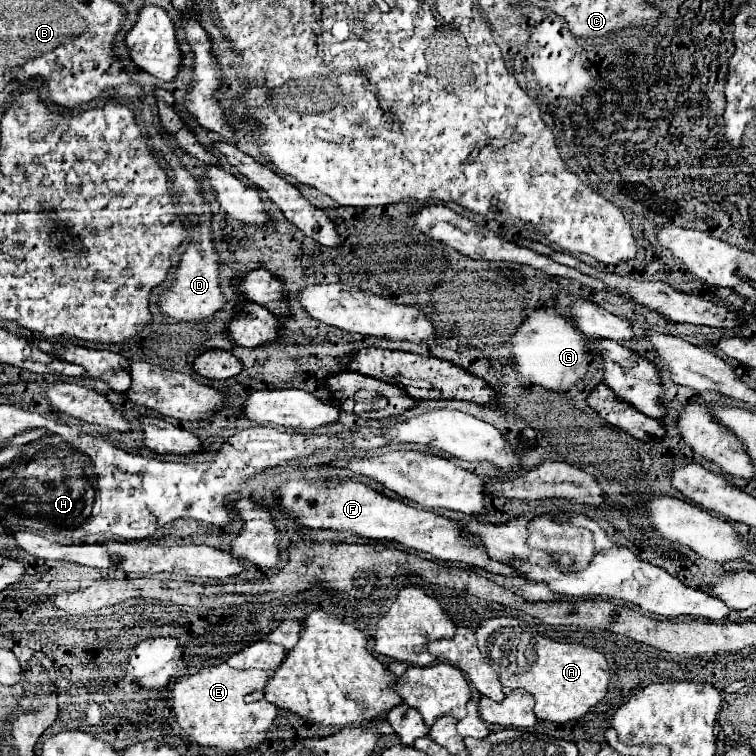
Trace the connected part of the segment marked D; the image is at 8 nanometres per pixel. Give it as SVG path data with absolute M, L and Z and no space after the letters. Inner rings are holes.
M200 222L200 238L194 238L190 242L188 252L184 252L176 270L176 284L162 296L160 308L176 320L202 322L206 318L212 318L218 310L222 310L224 304L226 296L220 292L220 256L212 242L210 224Z

